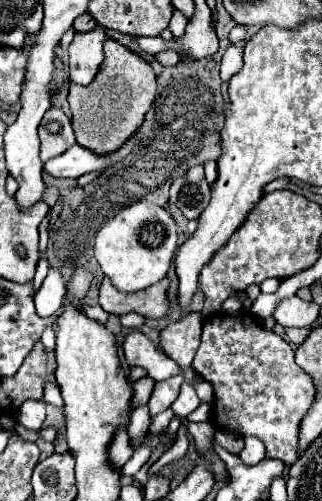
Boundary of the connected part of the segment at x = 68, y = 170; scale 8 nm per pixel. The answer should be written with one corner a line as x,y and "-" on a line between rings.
135,138
125,142
123,148
119,148
117,152
113,152
109,156
95,156
95,152
75,144
65,154
45,162
45,172
55,176
55,178
79,178
87,172
103,170
103,168
113,166
115,162
125,158
133,150
133,146
135,146

